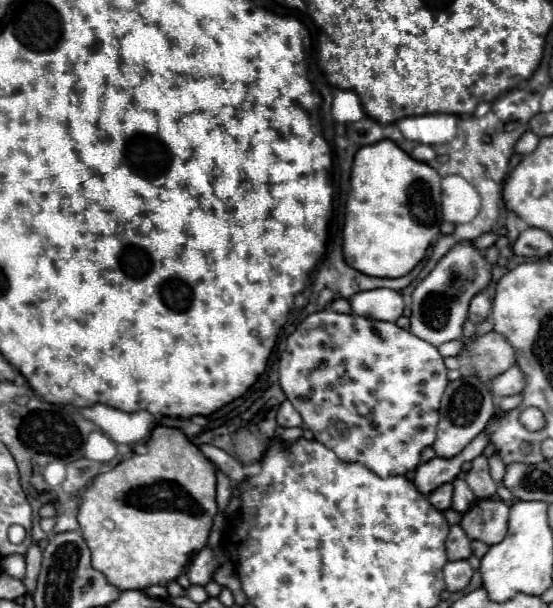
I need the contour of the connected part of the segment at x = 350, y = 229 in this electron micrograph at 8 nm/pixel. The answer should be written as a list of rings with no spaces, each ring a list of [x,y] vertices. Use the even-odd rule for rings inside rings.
[[[382,140],[372,146],[362,146],[356,152],[350,180],[352,184],[350,184],[350,196],[346,202],[346,220],[342,230],[342,240],[344,240],[342,252],[346,256],[346,264],[350,264],[352,268],[358,268],[358,272],[366,272],[366,276],[378,276],[378,278],[406,276],[424,258],[432,240],[440,236],[442,178],[432,166],[410,158],[392,140]]]

